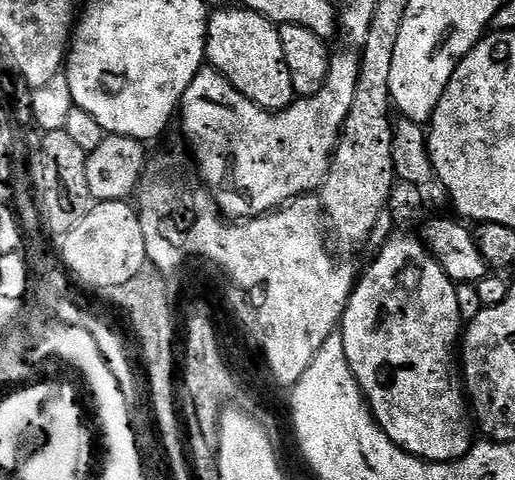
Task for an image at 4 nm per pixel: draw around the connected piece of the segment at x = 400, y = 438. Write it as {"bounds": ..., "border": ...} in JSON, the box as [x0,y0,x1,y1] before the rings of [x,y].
{"bounds":[342,236,474,462],"border":[[[392,236],[381,247],[379,247],[376,259],[368,271],[363,271],[362,277],[357,281],[348,306],[344,309],[342,319],[342,333],[344,335],[344,359],[350,364],[352,377],[360,385],[363,397],[366,399],[370,413],[376,418],[376,423],[384,429],[386,436],[396,446],[400,446],[416,458],[423,458],[426,462],[457,462],[459,458],[467,456],[474,445],[472,430],[474,434],[474,422],[470,417],[470,403],[466,397],[466,391],[458,381],[458,370],[452,367],[452,361],[458,358],[458,343],[462,338],[462,323],[458,312],[458,296],[455,285],[450,284],[450,279],[443,272],[434,271],[434,259],[431,254],[421,252],[416,254],[416,242],[412,238],[398,238]]]}

